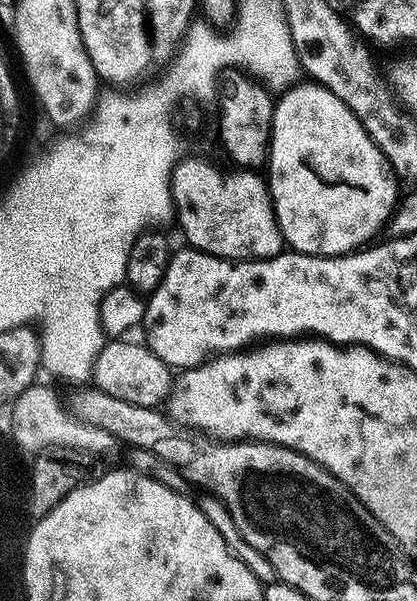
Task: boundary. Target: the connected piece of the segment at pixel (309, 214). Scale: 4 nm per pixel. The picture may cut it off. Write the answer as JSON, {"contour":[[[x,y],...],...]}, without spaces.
{"contour":[[[315,81],[304,82],[290,87],[280,98],[275,100],[272,109],[272,141],[266,164],[266,172],[268,171],[266,182],[272,193],[272,208],[276,211],[276,220],[284,235],[284,242],[291,250],[301,251],[303,255],[346,255],[363,248],[369,241],[375,240],[377,238],[375,235],[383,227],[385,230],[386,224],[391,220],[398,206],[398,194],[396,195],[398,176],[392,170],[392,164],[389,163],[387,157],[380,152],[380,146],[370,138],[368,131],[362,126],[357,115],[341,99],[334,97],[334,93],[321,87],[319,83]]]}

